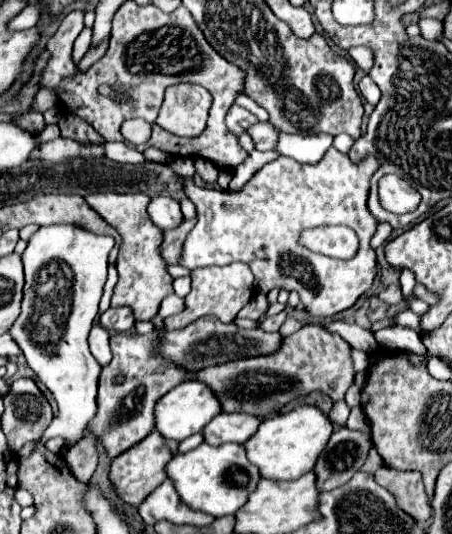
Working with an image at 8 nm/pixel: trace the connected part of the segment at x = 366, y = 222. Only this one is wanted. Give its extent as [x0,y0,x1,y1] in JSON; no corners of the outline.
[179,148,381,318]

